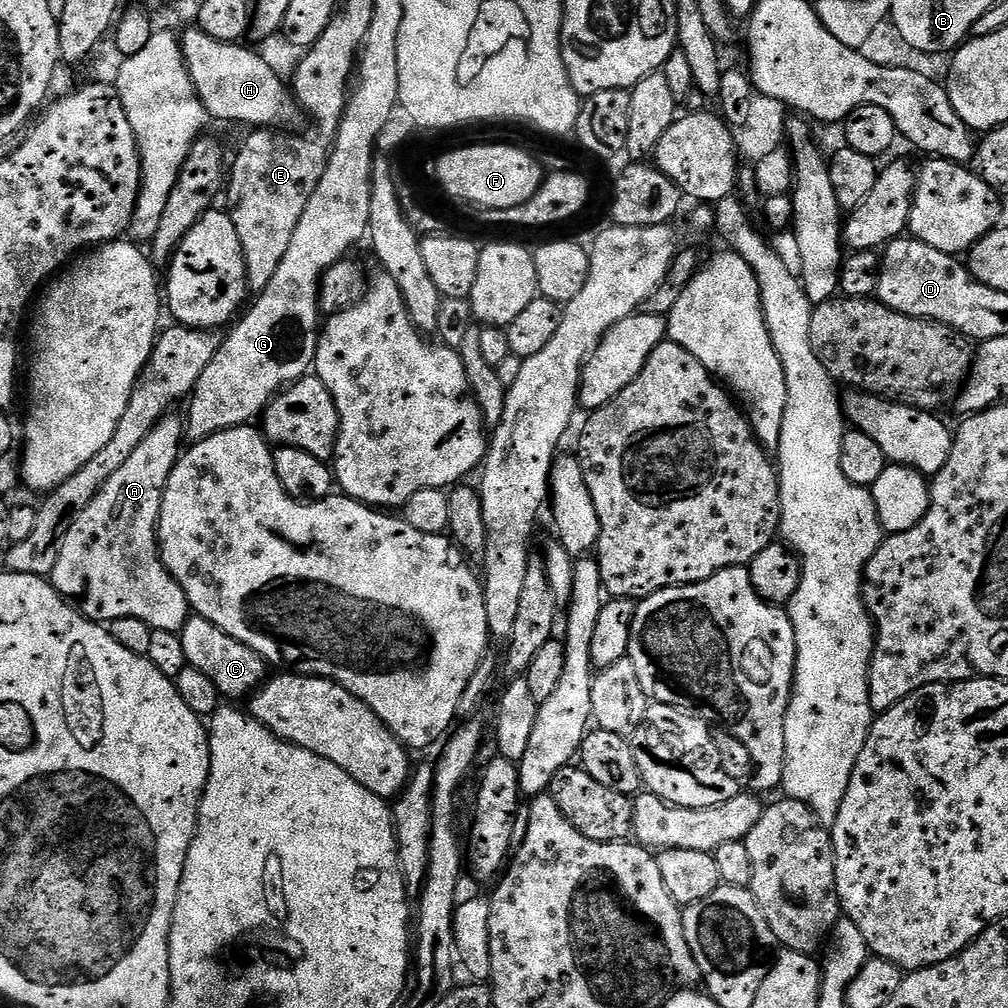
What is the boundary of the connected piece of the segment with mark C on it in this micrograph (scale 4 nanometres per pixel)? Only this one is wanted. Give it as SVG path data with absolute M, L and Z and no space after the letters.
M195 614L189 615L184 623L184 629L179 632L182 638L182 647L186 649L186 658L188 667L194 670L202 670L214 686L218 686L221 697L230 699L232 702L240 702L245 698L251 697L256 689L263 685L266 677L269 675L270 668L266 661L260 657L250 646L238 642L238 638L230 638L214 622Z

